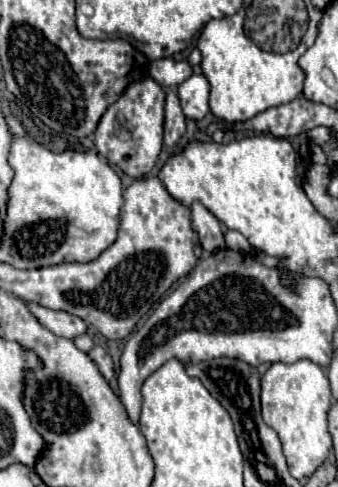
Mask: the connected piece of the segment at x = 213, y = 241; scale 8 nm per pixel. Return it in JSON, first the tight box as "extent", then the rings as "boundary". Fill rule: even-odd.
{"extent":[191,202,225,252],"boundary":[[[193,202],[191,212],[193,212],[193,228],[199,234],[203,250],[215,252],[215,250],[225,248],[223,230],[221,230],[219,220],[201,202]]]}

